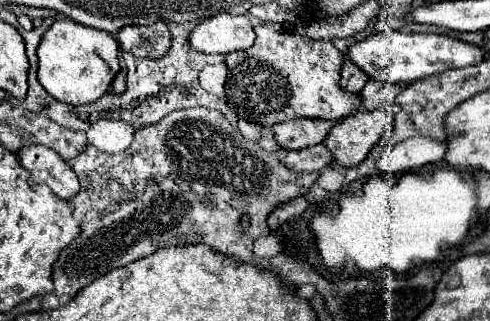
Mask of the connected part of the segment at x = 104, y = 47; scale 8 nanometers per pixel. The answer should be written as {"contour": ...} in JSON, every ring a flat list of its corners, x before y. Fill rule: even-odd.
{"contour":[[61,19,51,25,39,43,37,57,39,83,51,97,67,105,85,105,97,101,111,89,111,83,121,69,117,39,105,31,77,25,71,19]]}

